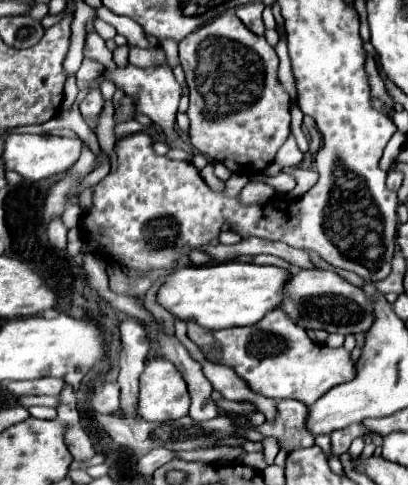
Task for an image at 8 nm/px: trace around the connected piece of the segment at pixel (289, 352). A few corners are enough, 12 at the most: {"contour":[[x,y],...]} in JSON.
{"contour":[[274,309],[212,331],[258,395],[312,405],[354,379],[350,353],[316,345]]}

